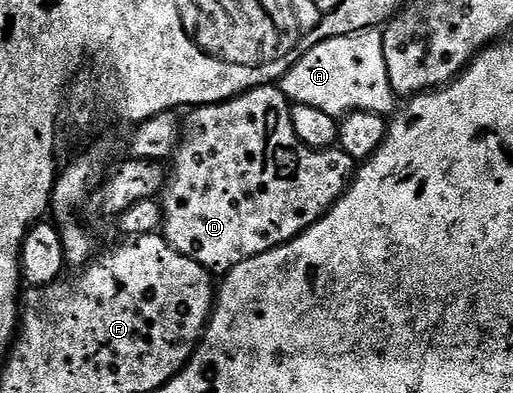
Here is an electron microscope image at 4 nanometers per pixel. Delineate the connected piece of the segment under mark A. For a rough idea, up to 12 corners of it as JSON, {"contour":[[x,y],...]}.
{"contour":[[379,28],[307,46],[278,88],[337,119],[392,115]]}

